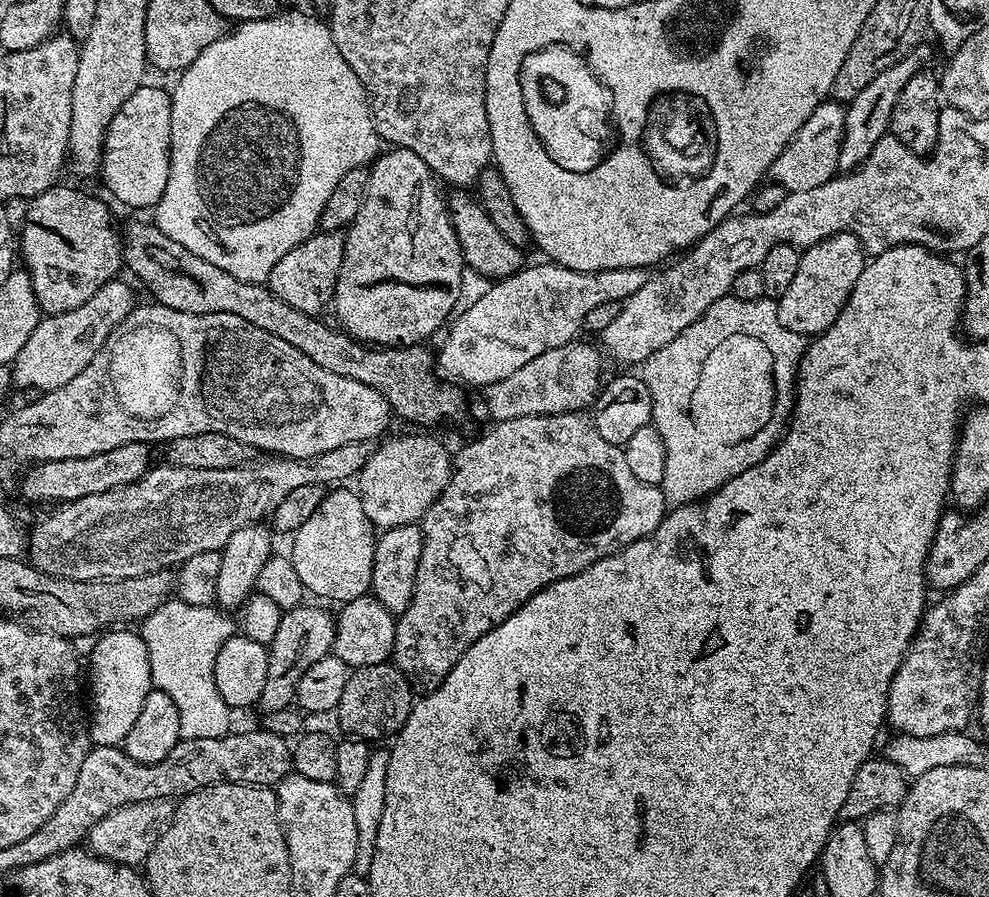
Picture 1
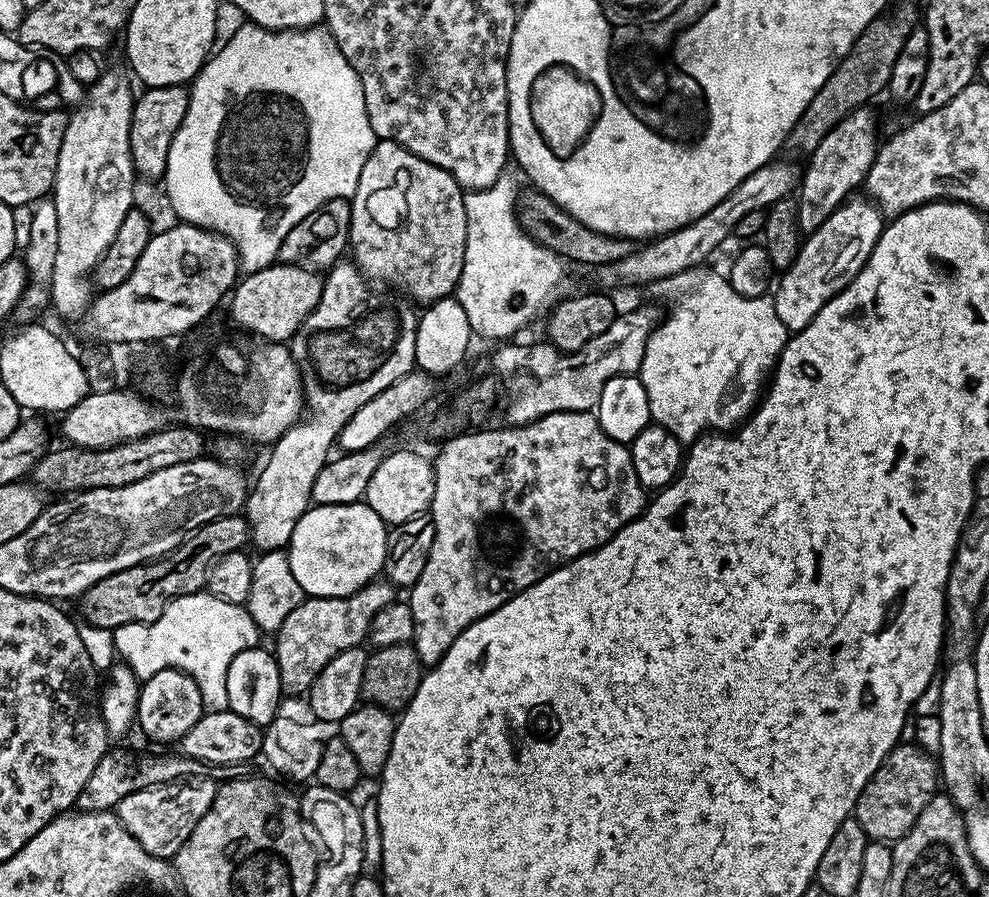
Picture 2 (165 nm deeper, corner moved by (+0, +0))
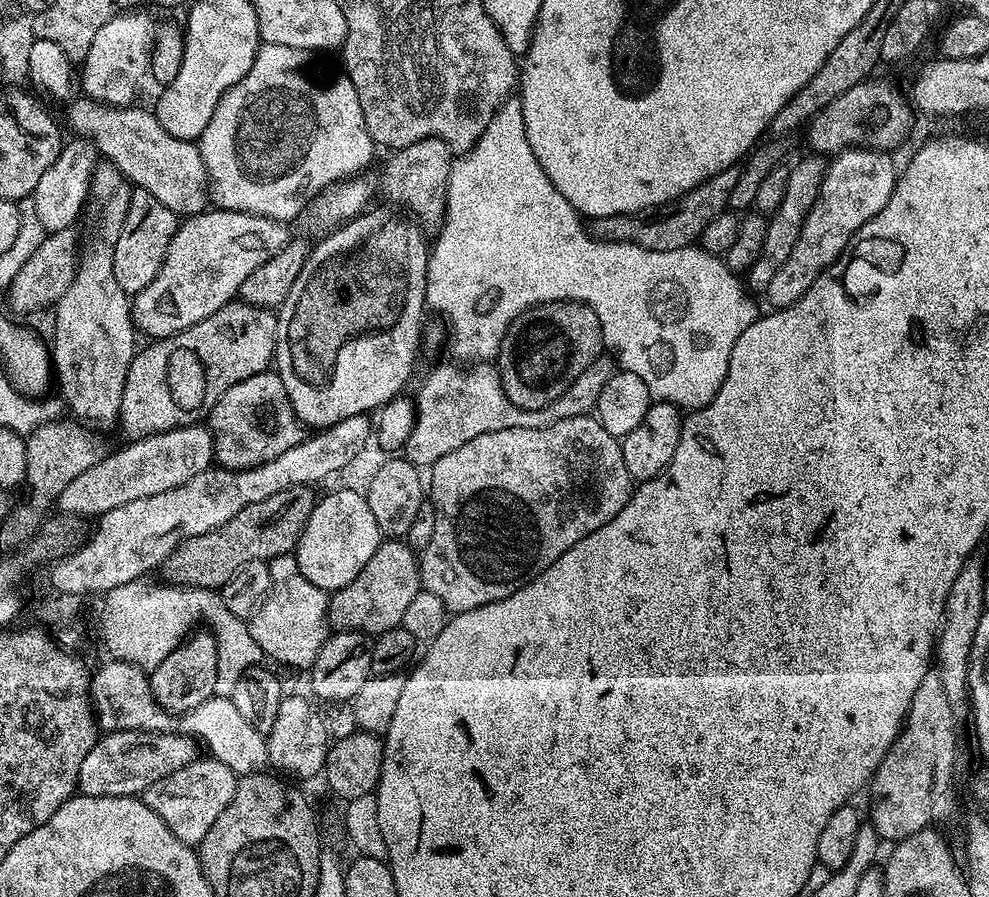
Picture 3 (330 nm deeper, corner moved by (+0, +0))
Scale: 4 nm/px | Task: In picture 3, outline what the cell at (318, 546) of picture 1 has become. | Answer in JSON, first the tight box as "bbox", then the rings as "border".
{"bbox":[294,488,381,592],"border":[[[336,488],[329,496],[321,495],[317,499],[298,538],[294,549],[298,570],[302,570],[302,574],[323,592],[337,592],[362,574],[362,566],[374,558],[374,550],[378,550],[381,539],[367,495],[359,496],[352,490]]]}

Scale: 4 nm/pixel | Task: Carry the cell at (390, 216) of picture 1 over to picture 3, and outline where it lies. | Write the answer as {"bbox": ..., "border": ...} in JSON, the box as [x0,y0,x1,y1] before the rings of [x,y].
{"bbox":[378,138,454,225],"border":[[[426,138],[422,142],[414,142],[410,146],[393,151],[378,180],[378,188],[384,191],[388,200],[396,204],[405,204],[407,211],[421,225],[443,225],[445,213],[448,211],[448,179],[454,153],[446,142],[438,138]]]}

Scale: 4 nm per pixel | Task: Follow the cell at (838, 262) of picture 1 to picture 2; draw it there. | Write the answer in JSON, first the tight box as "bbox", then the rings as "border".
{"bbox":[774,199,885,334],"border":[[[867,199],[845,202],[834,209],[830,218],[818,226],[800,245],[798,258],[789,268],[783,269],[781,278],[774,288],[774,299],[778,318],[795,334],[808,325],[841,290],[862,270],[870,258],[878,238],[884,232],[885,217],[879,208]]]}

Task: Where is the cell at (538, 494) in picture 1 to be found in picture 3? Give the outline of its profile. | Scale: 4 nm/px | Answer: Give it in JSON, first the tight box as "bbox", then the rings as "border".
{"bbox":[418,414,634,614],"border":[[[592,414],[578,418],[562,418],[562,422],[554,422],[545,428],[511,428],[482,434],[466,442],[466,446],[458,446],[458,450],[452,450],[450,454],[446,454],[446,458],[440,458],[438,462],[431,464],[430,472],[432,472],[430,503],[436,510],[436,521],[434,538],[430,538],[430,542],[418,556],[420,582],[423,591],[438,594],[444,607],[452,614],[505,600],[510,598],[510,594],[522,590],[522,586],[526,586],[531,580],[543,574],[551,564],[558,562],[558,558],[562,558],[562,554],[566,554],[570,546],[582,542],[582,538],[594,534],[594,530],[606,526],[606,522],[613,520],[627,506],[628,499],[632,497],[634,491],[633,478],[626,470],[626,462],[622,462],[620,440],[610,435]]]}

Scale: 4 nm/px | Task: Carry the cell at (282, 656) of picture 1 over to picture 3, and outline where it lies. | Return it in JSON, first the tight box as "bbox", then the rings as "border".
{"bbox":[328,538,422,634],"border":[[[400,538],[381,539],[378,550],[374,550],[374,558],[362,566],[362,574],[354,578],[346,587],[331,593],[328,602],[328,622],[333,629],[342,632],[362,632],[365,634],[379,634],[398,628],[402,625],[402,614],[406,614],[414,594],[422,591],[420,582],[420,561],[414,549]]]}

